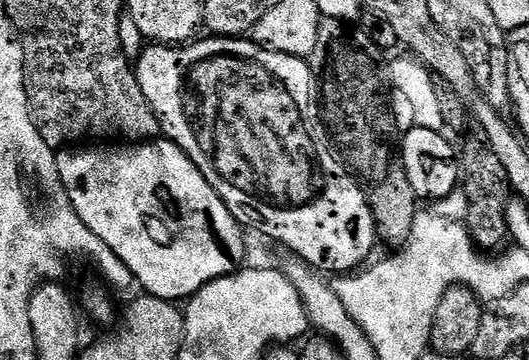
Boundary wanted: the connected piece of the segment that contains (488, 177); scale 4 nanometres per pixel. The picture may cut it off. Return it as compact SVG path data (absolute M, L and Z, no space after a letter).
M468 117L466 126L463 129L468 137L465 144L459 150L460 165L459 178L461 181L461 192L467 199L467 233L475 242L475 247L480 250L495 250L500 247L499 243L508 239L507 230L507 202L509 199L509 185L505 166L498 161L497 154L494 154L489 146L489 137L485 129L481 127L474 117Z

